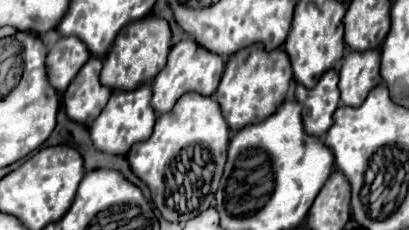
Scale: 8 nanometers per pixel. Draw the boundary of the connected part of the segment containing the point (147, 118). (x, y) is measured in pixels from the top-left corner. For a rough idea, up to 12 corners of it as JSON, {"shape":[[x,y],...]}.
{"shape":[[149,84],[115,90],[89,128],[93,146],[125,156],[151,136]]}

